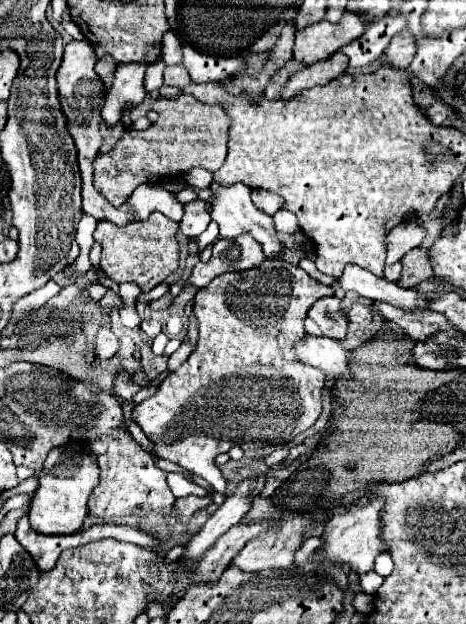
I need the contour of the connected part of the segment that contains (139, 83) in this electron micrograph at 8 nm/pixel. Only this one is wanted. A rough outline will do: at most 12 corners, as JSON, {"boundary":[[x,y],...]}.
{"boundary":[[142,62],[120,64],[102,118],[114,126],[144,96]]}

